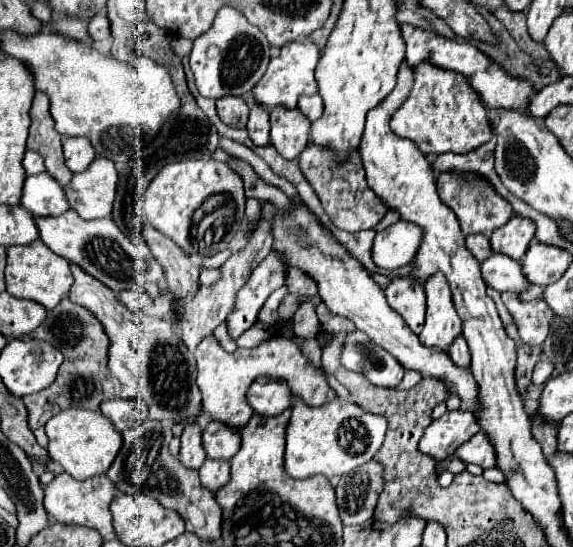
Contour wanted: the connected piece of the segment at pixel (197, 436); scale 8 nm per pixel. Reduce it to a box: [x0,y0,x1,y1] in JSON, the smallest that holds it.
[180,419,206,471]

